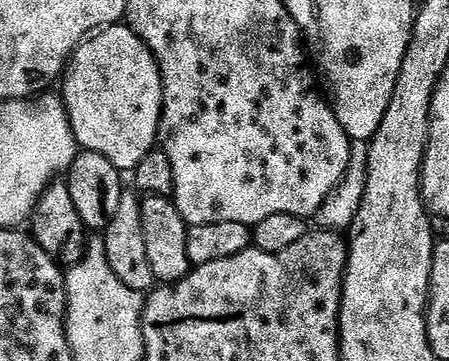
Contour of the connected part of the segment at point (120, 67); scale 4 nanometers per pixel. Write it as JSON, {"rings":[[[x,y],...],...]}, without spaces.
{"rings":[[[112,26],[88,36],[71,57],[63,82],[63,105],[67,108],[67,117],[80,149],[109,158],[109,162],[123,174],[130,173],[145,154],[156,151],[159,119],[163,113],[163,79],[155,56],[130,27]]]}

